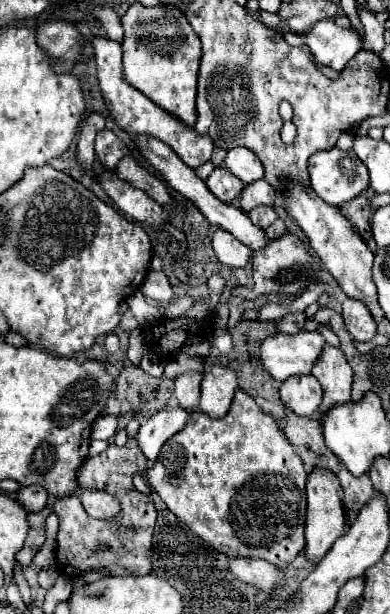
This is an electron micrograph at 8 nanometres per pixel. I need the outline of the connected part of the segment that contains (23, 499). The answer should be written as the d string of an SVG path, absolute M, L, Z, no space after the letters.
M28 485L28 487L22 487L18 491L18 503L30 513L44 509L46 499L48 499L48 491L40 485Z

